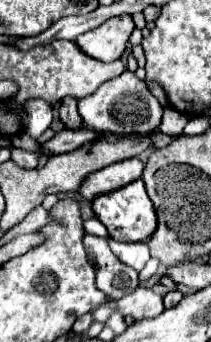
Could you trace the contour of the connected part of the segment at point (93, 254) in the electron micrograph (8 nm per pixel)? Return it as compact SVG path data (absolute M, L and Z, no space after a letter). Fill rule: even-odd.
M87 234L83 238L83 244L89 256L89 262L95 266L95 272L97 272L97 288L105 292L109 298L117 300L139 286L139 274L133 268L125 266L111 252L105 238Z

